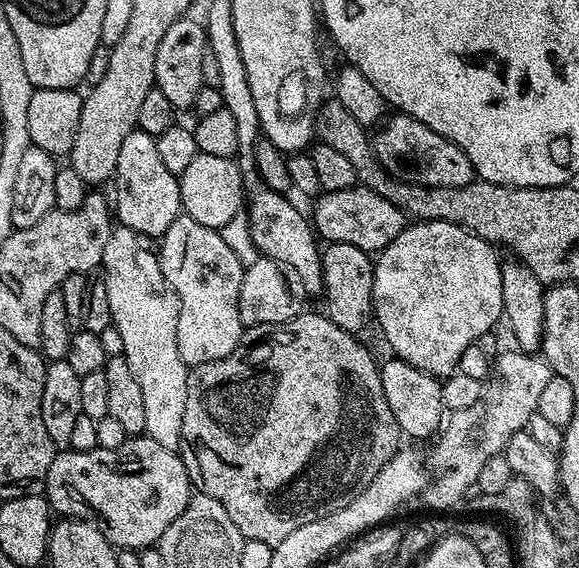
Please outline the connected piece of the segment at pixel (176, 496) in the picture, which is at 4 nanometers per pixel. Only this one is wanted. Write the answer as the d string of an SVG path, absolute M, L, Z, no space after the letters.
M135 435L116 449L96 447L89 451L77 451L70 448L56 452L47 472L45 496L60 518L87 521L90 525L95 525L116 550L142 551L154 546L161 535L165 535L169 523L173 523L173 519L177 519L177 515L185 511L193 496L193 482L183 458L176 450L161 447L161 443L157 443L157 439L152 437Z

